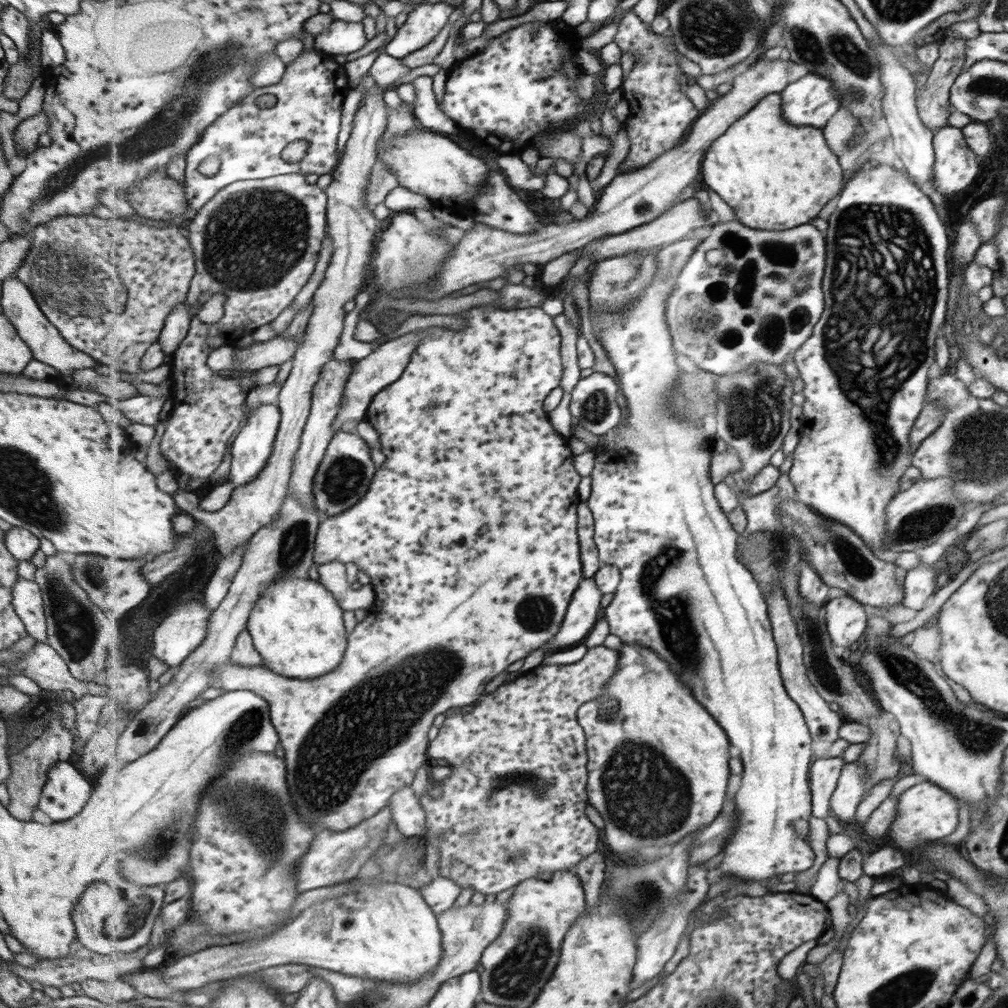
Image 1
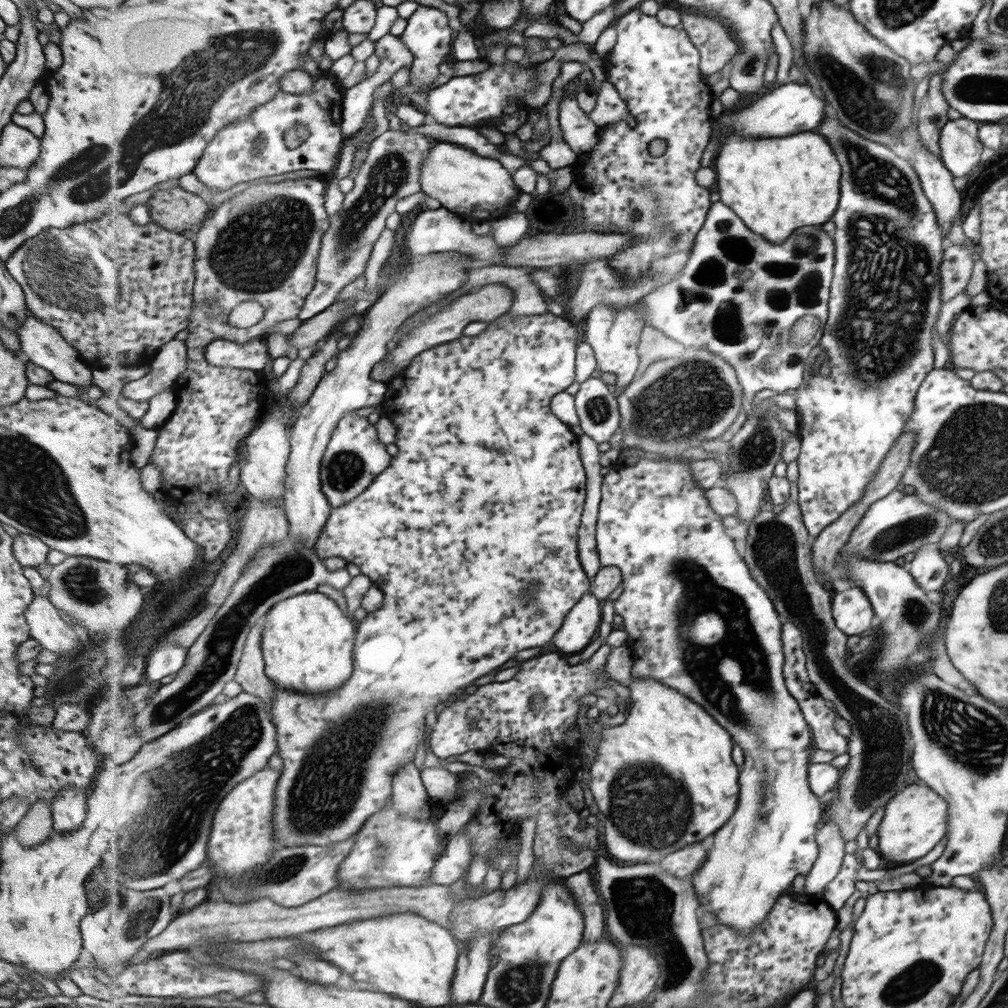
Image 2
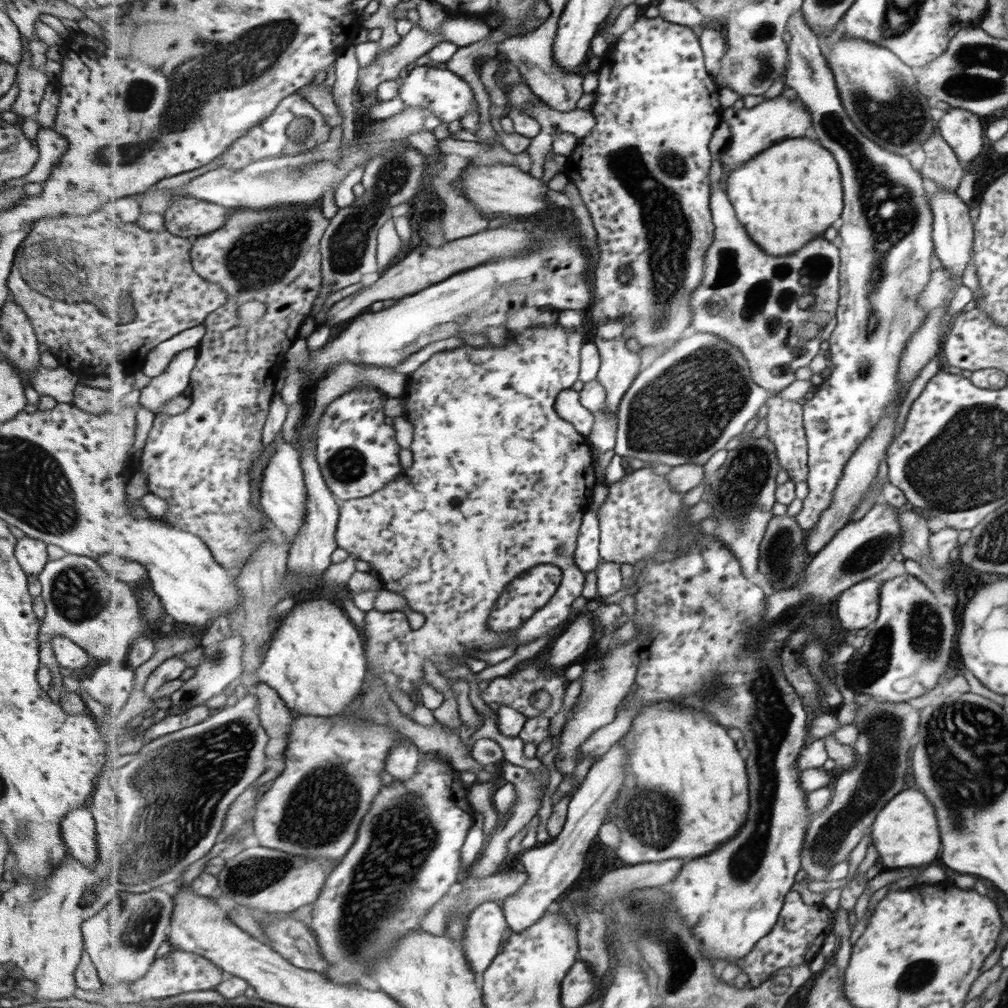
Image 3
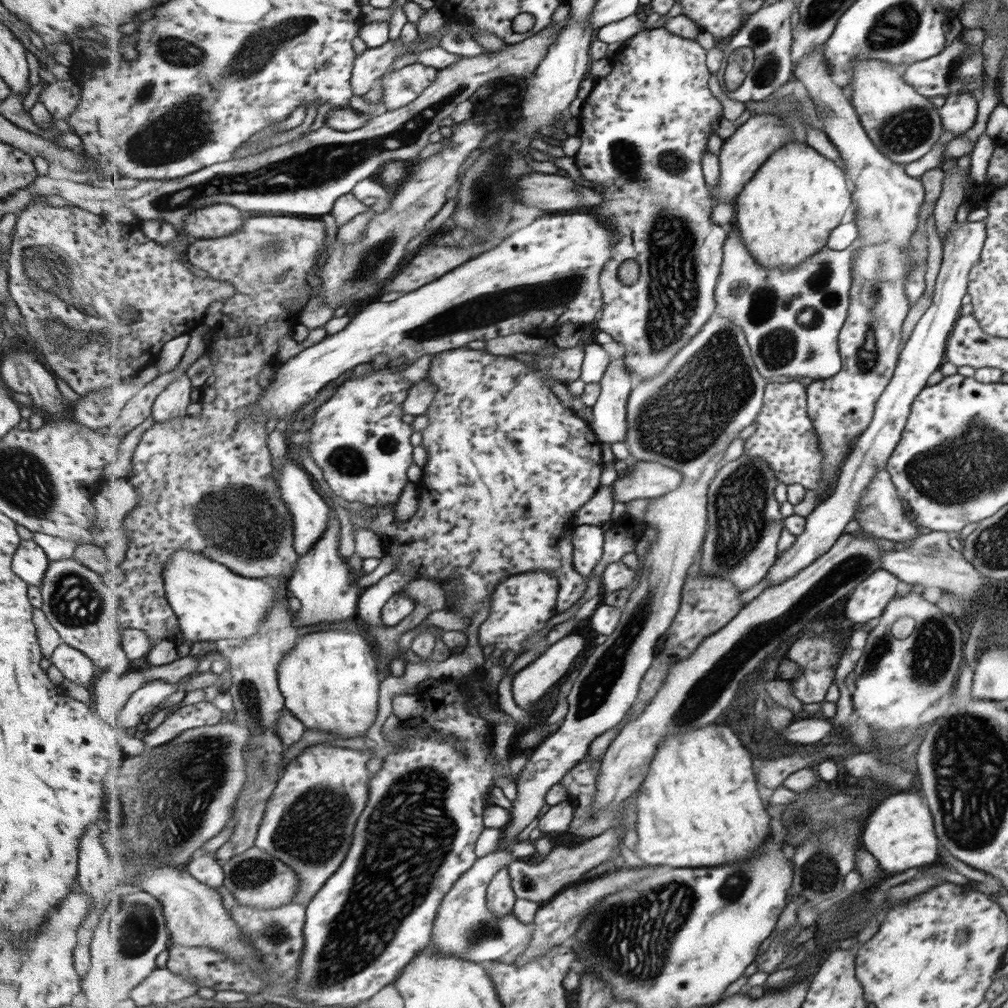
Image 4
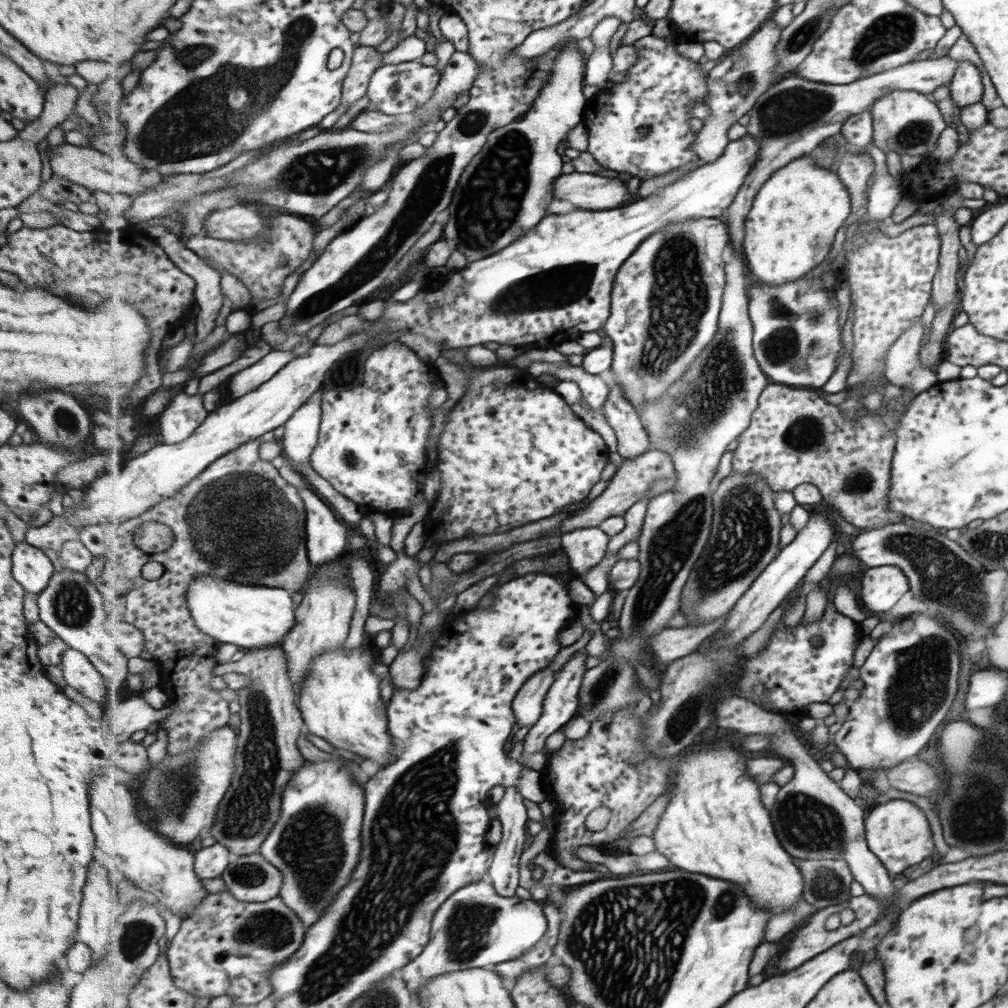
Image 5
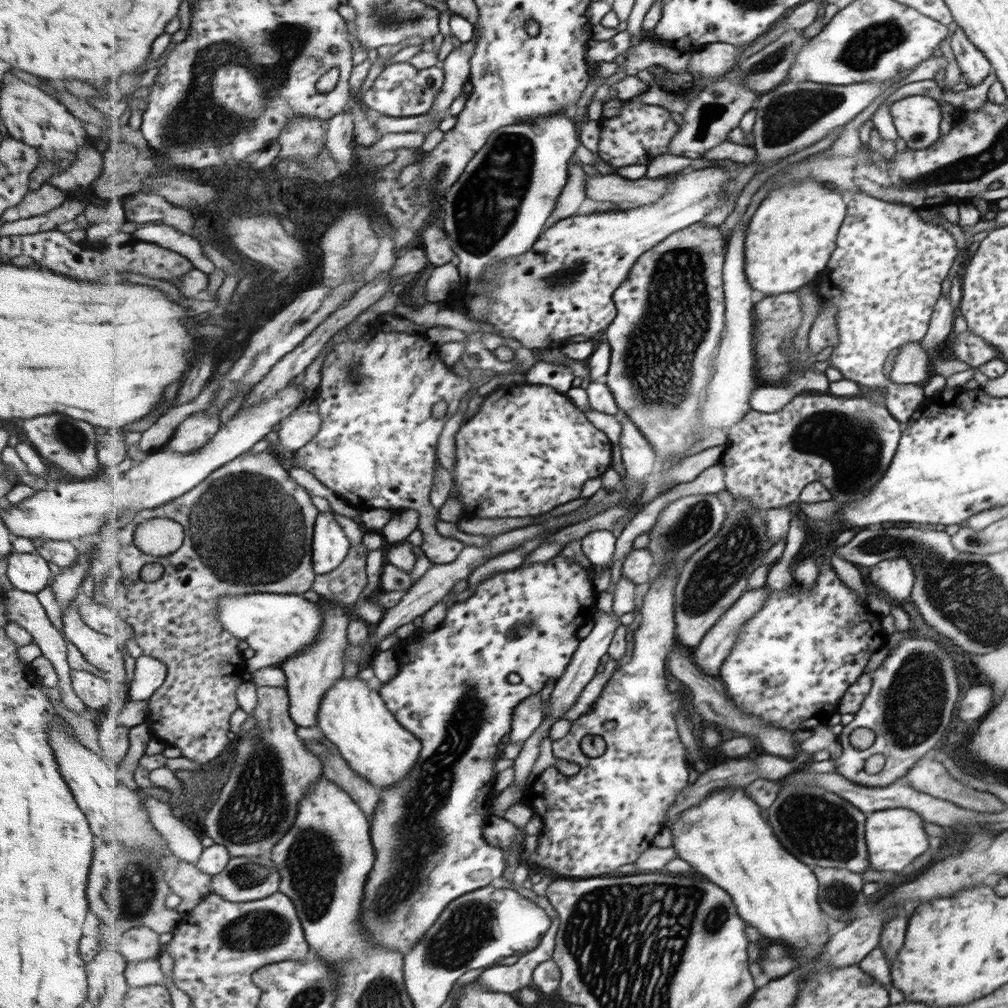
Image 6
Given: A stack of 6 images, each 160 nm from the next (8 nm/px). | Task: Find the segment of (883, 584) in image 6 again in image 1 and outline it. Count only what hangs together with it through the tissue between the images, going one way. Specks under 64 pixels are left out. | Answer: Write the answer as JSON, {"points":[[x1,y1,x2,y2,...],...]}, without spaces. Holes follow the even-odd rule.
{"points":[[841,596,827,600,822,607,827,635,839,651,849,648,867,628,866,615,859,601]]}

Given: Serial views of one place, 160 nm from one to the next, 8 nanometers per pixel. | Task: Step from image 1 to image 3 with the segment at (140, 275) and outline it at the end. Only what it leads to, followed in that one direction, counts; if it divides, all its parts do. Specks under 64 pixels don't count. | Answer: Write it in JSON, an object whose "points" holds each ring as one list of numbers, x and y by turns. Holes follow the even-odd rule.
{"points":[[100,209,95,212,90,212,85,216,81,214,62,214,61,216,44,216,38,218,35,222,32,222,32,227,27,233,27,236,21,242,21,245,16,249,12,267,10,268,6,287,8,288,11,299,13,299,27,315,29,322,31,323,36,341,43,342,45,346,48,346,49,352,59,362,59,366,63,366,69,369,71,372,83,372,83,374,89,374,89,377,93,378,95,382,101,382,101,374,103,374,103,368,101,368,101,358,103,358,103,330,105,330,105,322,107,318,103,314,99,314,99,310,91,310,91,306,75,306,75,302,93,302,93,298,97,298,97,302,103,302,103,286,111,286,111,284,121,284,119,280,119,274,121,278,127,278,127,282,141,282,143,284,143,302,149,302,149,306,155,308,155,318,153,318,153,350,155,347,160,346,166,340,172,339,174,336,180,334,188,328,195,328,208,319,208,316,215,312,218,308,221,308,228,301,228,294,222,290,222,288,211,282,205,280,194,268,192,264,192,248,194,239,190,237,175,236,171,231,149,231,148,229,141,228,141,225,135,223,129,223,124,221,120,217,118,212,113,216,108,209],[111,274,117,274,117,280,111,280],[65,302,71,302,71,304,65,304]]}

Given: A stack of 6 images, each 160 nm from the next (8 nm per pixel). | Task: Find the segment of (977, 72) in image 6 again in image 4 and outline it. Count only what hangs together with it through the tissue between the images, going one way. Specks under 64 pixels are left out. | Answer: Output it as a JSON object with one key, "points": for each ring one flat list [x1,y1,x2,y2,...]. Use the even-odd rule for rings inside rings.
{"points":[[968,92,946,96,940,107,941,125,945,126,945,131,960,136,969,130,975,122,976,103]]}

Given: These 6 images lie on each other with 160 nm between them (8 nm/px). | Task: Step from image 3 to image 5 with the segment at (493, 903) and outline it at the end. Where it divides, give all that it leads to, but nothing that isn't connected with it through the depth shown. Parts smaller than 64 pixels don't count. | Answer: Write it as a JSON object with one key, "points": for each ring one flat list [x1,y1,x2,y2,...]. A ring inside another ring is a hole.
{"points":[[510,786,505,788,505,795,503,798,495,804,496,818,501,821,504,835,502,841,498,846,493,849,494,855,492,863,488,868,487,878,493,879,493,885,495,885,496,891,501,896,507,898,513,898,517,888,519,888,521,854,523,854,523,848,525,848,525,842,527,842,528,822,527,818,527,806,523,804,524,796,520,793,520,790,516,786]]}

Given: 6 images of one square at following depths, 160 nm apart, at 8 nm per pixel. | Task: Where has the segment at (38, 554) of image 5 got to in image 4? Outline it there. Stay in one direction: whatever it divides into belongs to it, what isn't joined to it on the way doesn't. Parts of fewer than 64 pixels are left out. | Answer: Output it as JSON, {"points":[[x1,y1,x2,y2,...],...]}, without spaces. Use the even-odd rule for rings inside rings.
{"points":[[21,539,13,553,10,567,27,585,39,586,48,561,42,548,35,542]]}

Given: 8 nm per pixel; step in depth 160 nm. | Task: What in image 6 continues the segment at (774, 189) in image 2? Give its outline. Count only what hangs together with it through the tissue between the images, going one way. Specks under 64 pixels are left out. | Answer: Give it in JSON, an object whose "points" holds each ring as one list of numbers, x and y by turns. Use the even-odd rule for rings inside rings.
{"points":[[815,180,775,188,758,205,746,234,746,271,757,296,795,292,816,280,835,250,835,234,843,218,841,196]]}

